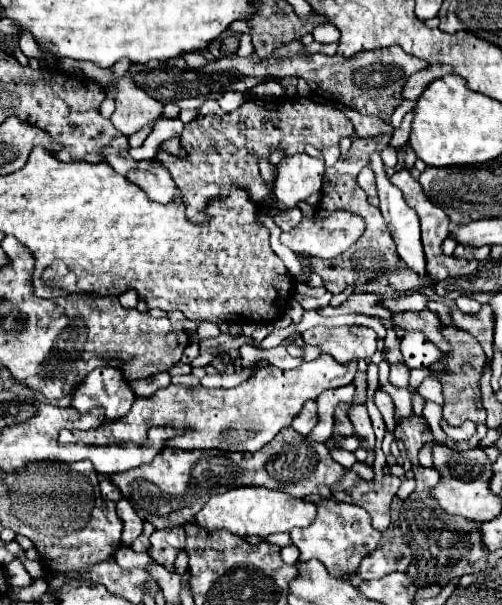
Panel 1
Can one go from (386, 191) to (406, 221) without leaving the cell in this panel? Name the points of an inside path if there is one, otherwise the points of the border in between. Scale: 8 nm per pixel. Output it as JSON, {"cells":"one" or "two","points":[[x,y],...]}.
{"cells":"one","points":[[392,198]]}

